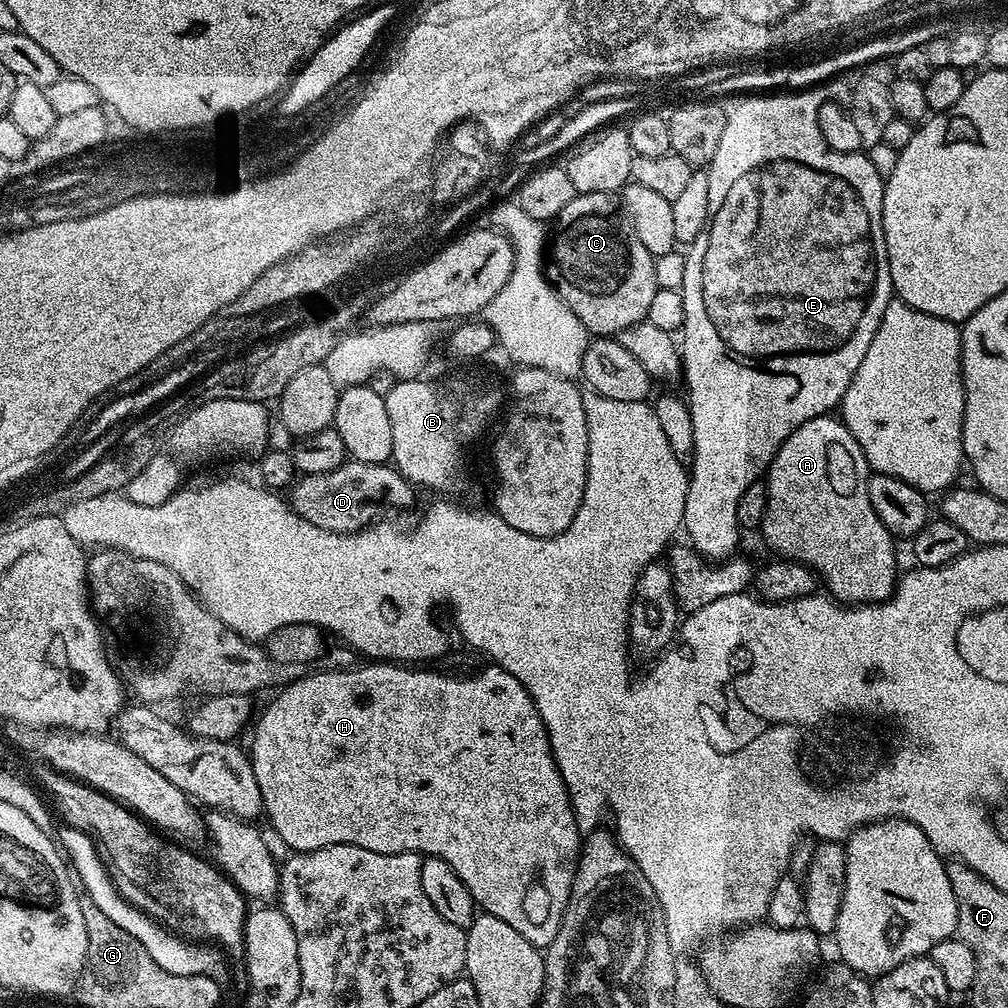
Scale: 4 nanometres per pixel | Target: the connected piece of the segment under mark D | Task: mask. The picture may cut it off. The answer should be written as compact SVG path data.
M349 458L345 460L342 466L338 466L338 470L330 470L330 474L301 475L291 485L286 499L292 511L297 512L306 522L310 522L310 526L318 526L322 530L334 534L350 534L351 532L362 531L363 528L369 527L377 518L383 517L385 515L384 507L410 507L415 502L416 495L418 495L417 489L409 484L408 479L391 463L358 462Z

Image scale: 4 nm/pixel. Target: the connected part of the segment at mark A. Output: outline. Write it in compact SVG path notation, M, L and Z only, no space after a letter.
M829 414L802 422L782 442L766 473L768 497L762 525L764 540L777 557L805 564L826 587L827 595L841 604L879 604L896 591L896 548L892 533L882 526L868 497L870 469L862 454L862 446L850 434L843 420Z

